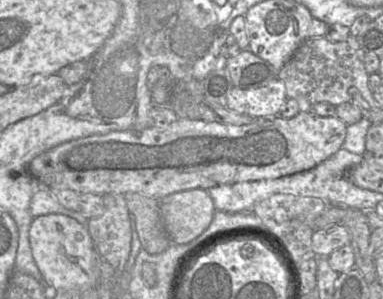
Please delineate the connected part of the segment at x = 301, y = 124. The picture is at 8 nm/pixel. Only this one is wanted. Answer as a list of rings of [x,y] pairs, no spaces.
[[[300,111],[290,119],[257,117],[246,125],[178,119],[167,127],[152,125],[140,131],[111,131],[62,143],[35,157],[29,163],[28,171],[48,189],[70,189],[79,194],[97,195],[138,193],[161,200],[181,191],[276,179],[310,170],[342,148],[346,130],[347,124],[338,117],[321,117],[309,111]]]

